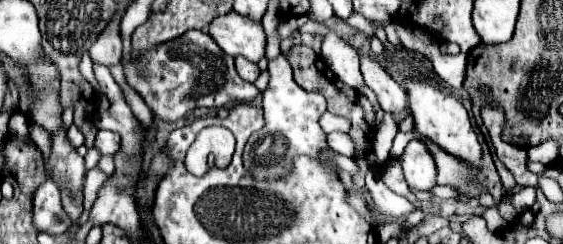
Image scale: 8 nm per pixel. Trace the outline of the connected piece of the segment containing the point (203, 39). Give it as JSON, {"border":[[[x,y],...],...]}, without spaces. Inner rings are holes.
{"border":[[[188,31],[174,41],[156,45],[150,51],[146,51],[140,59],[142,59],[142,65],[146,65],[142,73],[140,69],[134,67],[134,63],[128,63],[124,67],[124,75],[126,75],[128,85],[142,95],[142,99],[152,109],[156,119],[176,121],[196,107],[218,109],[224,105],[232,105],[234,101],[250,103],[260,93],[252,83],[242,81],[238,77],[234,59],[226,55],[214,43],[214,39],[204,31]],[[156,67],[166,67],[174,75],[154,75]]]}

